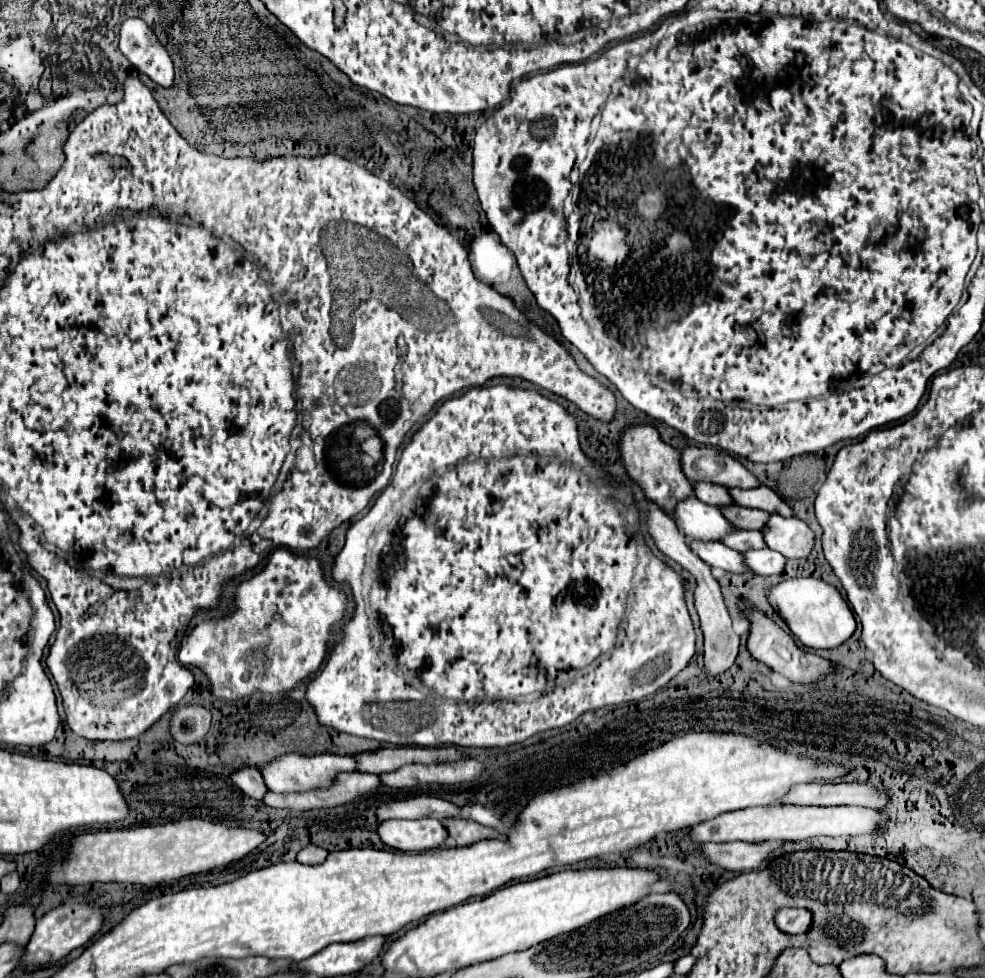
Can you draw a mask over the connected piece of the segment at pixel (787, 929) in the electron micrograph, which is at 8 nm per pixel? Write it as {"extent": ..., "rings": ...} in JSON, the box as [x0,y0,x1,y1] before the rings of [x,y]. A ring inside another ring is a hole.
{"extent":[776,909,812,935],"rings":[[[780,909],[776,913],[776,925],[778,929],[782,929],[784,933],[796,935],[796,933],[804,933],[812,923],[812,915],[806,909]]]}

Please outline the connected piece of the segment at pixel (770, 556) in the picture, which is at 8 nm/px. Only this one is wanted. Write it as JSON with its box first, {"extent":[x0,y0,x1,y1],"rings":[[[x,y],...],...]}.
{"extent":[742,547,786,575],"rings":[[[770,547],[750,549],[742,555],[744,555],[746,567],[758,575],[780,575],[784,569],[784,561],[786,561],[786,557],[782,557],[782,553],[778,553]]]}

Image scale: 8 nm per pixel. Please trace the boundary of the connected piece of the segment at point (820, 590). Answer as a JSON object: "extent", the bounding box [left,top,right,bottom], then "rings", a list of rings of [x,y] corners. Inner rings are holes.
{"extent":[768,579,856,649],"rings":[[[788,579],[768,591],[768,601],[774,611],[786,621],[792,635],[812,649],[836,649],[856,629],[854,615],[842,595],[820,579]]]}

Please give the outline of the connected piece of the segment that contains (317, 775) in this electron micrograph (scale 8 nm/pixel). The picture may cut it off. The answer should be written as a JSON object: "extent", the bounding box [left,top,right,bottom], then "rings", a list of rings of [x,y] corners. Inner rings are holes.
{"extent":[262,753,358,793],"rings":[[[322,753],[322,755],[314,755],[314,757],[306,757],[306,755],[284,755],[282,759],[274,759],[276,763],[268,763],[262,769],[262,777],[266,779],[266,785],[270,791],[274,793],[304,793],[304,791],[312,791],[312,789],[326,789],[334,783],[336,775],[340,773],[354,773],[358,771],[358,763],[354,757],[340,757],[340,755],[330,755],[330,753]]]}

